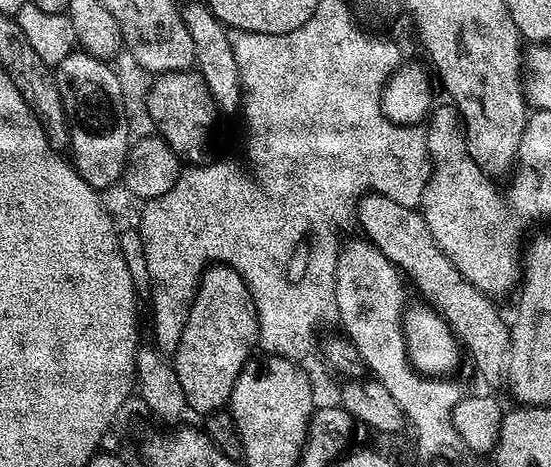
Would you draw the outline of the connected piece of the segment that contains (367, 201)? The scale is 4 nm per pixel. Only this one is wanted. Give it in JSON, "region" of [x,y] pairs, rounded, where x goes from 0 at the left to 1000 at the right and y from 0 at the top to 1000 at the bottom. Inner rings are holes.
{"region":[[[672,409],[657,418],[644,437],[648,478],[657,486],[661,510],[679,520],[717,565],[722,580],[744,608],[757,612],[770,647],[808,681],[831,737],[858,767],[866,794],[887,820],[911,818],[917,803],[917,775],[924,769],[926,694],[909,685],[909,675],[895,653],[897,642],[868,621],[826,576],[826,567],[800,537],[789,516],[771,463],[753,443],[733,443],[710,422],[695,422]]]}

